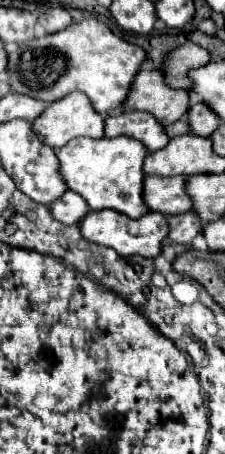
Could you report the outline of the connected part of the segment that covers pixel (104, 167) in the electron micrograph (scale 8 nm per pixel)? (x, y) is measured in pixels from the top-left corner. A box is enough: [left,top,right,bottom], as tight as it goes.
[56,136,148,218]

